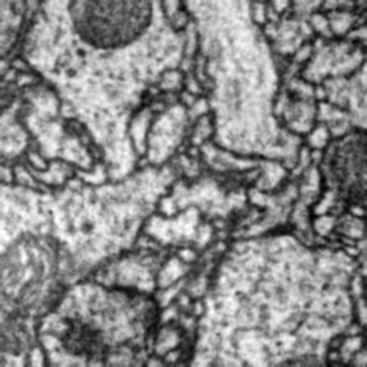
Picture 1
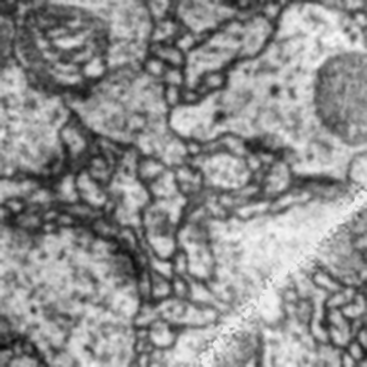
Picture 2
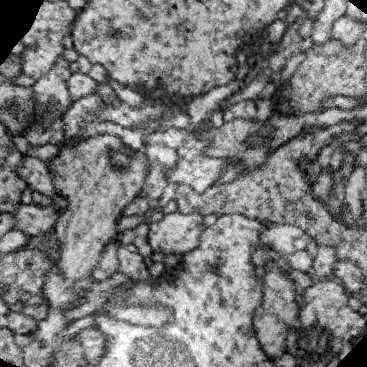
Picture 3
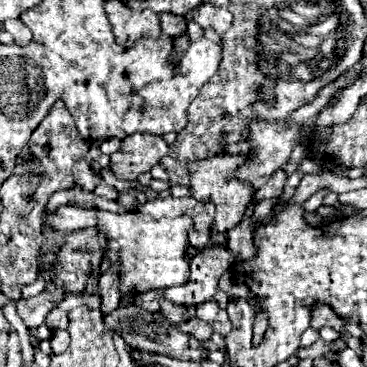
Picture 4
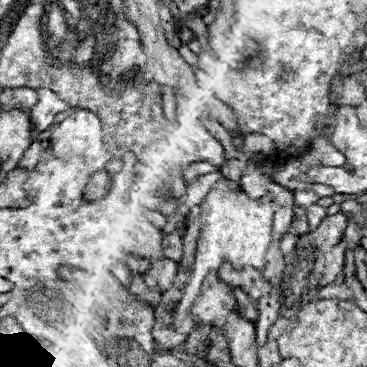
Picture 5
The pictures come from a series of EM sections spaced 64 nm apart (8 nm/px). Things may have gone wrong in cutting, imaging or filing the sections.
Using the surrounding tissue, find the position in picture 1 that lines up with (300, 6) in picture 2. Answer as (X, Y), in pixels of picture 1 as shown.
(23, 46)

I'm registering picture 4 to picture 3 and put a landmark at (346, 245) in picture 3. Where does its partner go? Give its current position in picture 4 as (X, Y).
(238, 9)

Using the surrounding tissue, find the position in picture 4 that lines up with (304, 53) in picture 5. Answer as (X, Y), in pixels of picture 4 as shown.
(334, 268)

